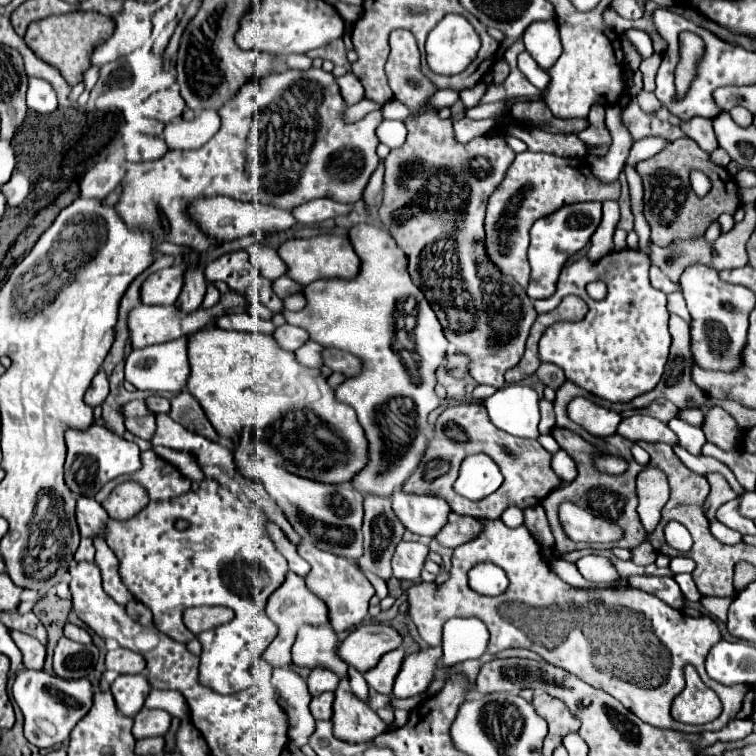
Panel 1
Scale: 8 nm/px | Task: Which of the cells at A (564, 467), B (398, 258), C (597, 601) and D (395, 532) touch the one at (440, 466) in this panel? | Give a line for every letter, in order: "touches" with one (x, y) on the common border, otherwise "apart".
A: touches (554, 471)
B: touches (411, 473)
C: touches (489, 518)
D: apart

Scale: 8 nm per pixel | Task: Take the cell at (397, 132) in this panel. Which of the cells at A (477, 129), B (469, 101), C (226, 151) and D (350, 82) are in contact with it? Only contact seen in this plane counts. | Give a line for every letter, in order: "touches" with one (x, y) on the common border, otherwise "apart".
A: apart
B: apart
C: touches (375, 131)
D: apart

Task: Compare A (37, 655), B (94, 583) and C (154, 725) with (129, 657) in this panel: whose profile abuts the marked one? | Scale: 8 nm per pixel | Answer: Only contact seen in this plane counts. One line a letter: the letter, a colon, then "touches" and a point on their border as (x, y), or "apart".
A: apart
B: touches (123, 647)
C: apart

